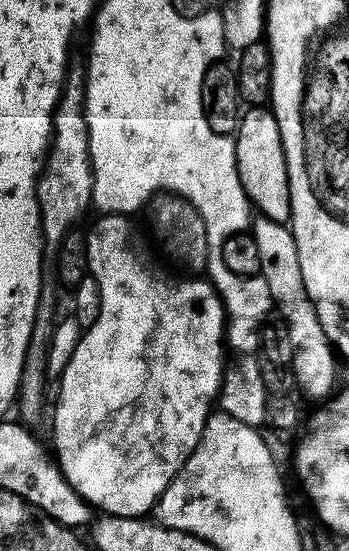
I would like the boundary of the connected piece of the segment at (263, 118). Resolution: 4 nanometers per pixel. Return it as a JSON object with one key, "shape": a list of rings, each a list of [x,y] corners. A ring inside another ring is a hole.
{"shape":[[[266,107],[247,108],[233,137],[235,177],[241,194],[248,206],[263,221],[272,224],[272,229],[283,230],[291,222],[289,186],[285,182],[285,166],[275,123]]]}

